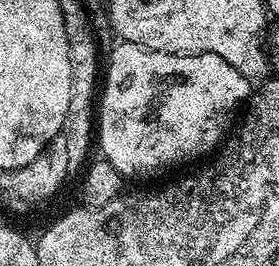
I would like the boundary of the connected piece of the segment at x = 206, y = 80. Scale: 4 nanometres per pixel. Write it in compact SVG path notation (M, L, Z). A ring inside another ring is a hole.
M118 42L110 52L110 65L104 68L104 83L100 88L100 103L96 108L97 147L98 144L102 147L101 155L123 178L146 176L157 168L170 168L185 160L198 160L206 155L209 157L227 139L234 111L236 116L247 103L251 92L251 81L216 54L177 56L167 52L153 52L141 48L139 44Z

